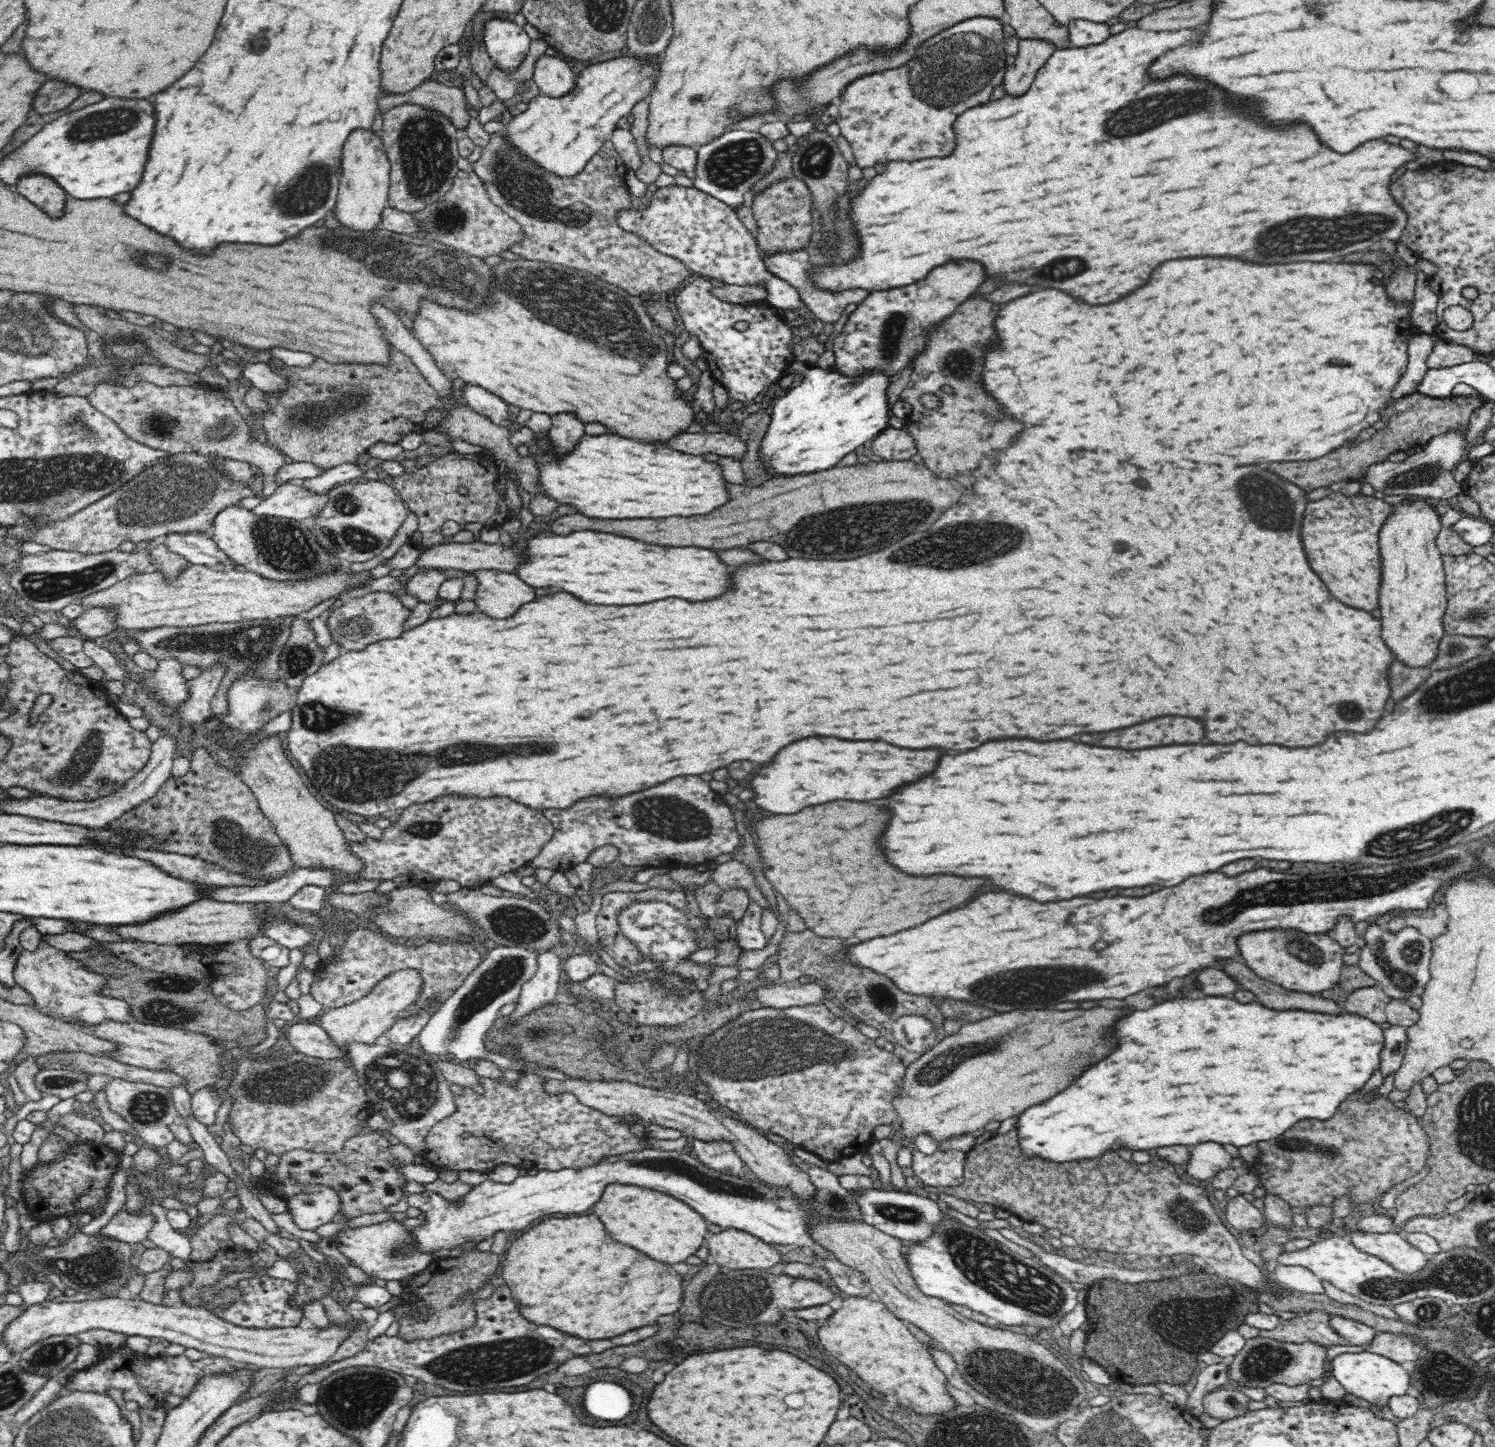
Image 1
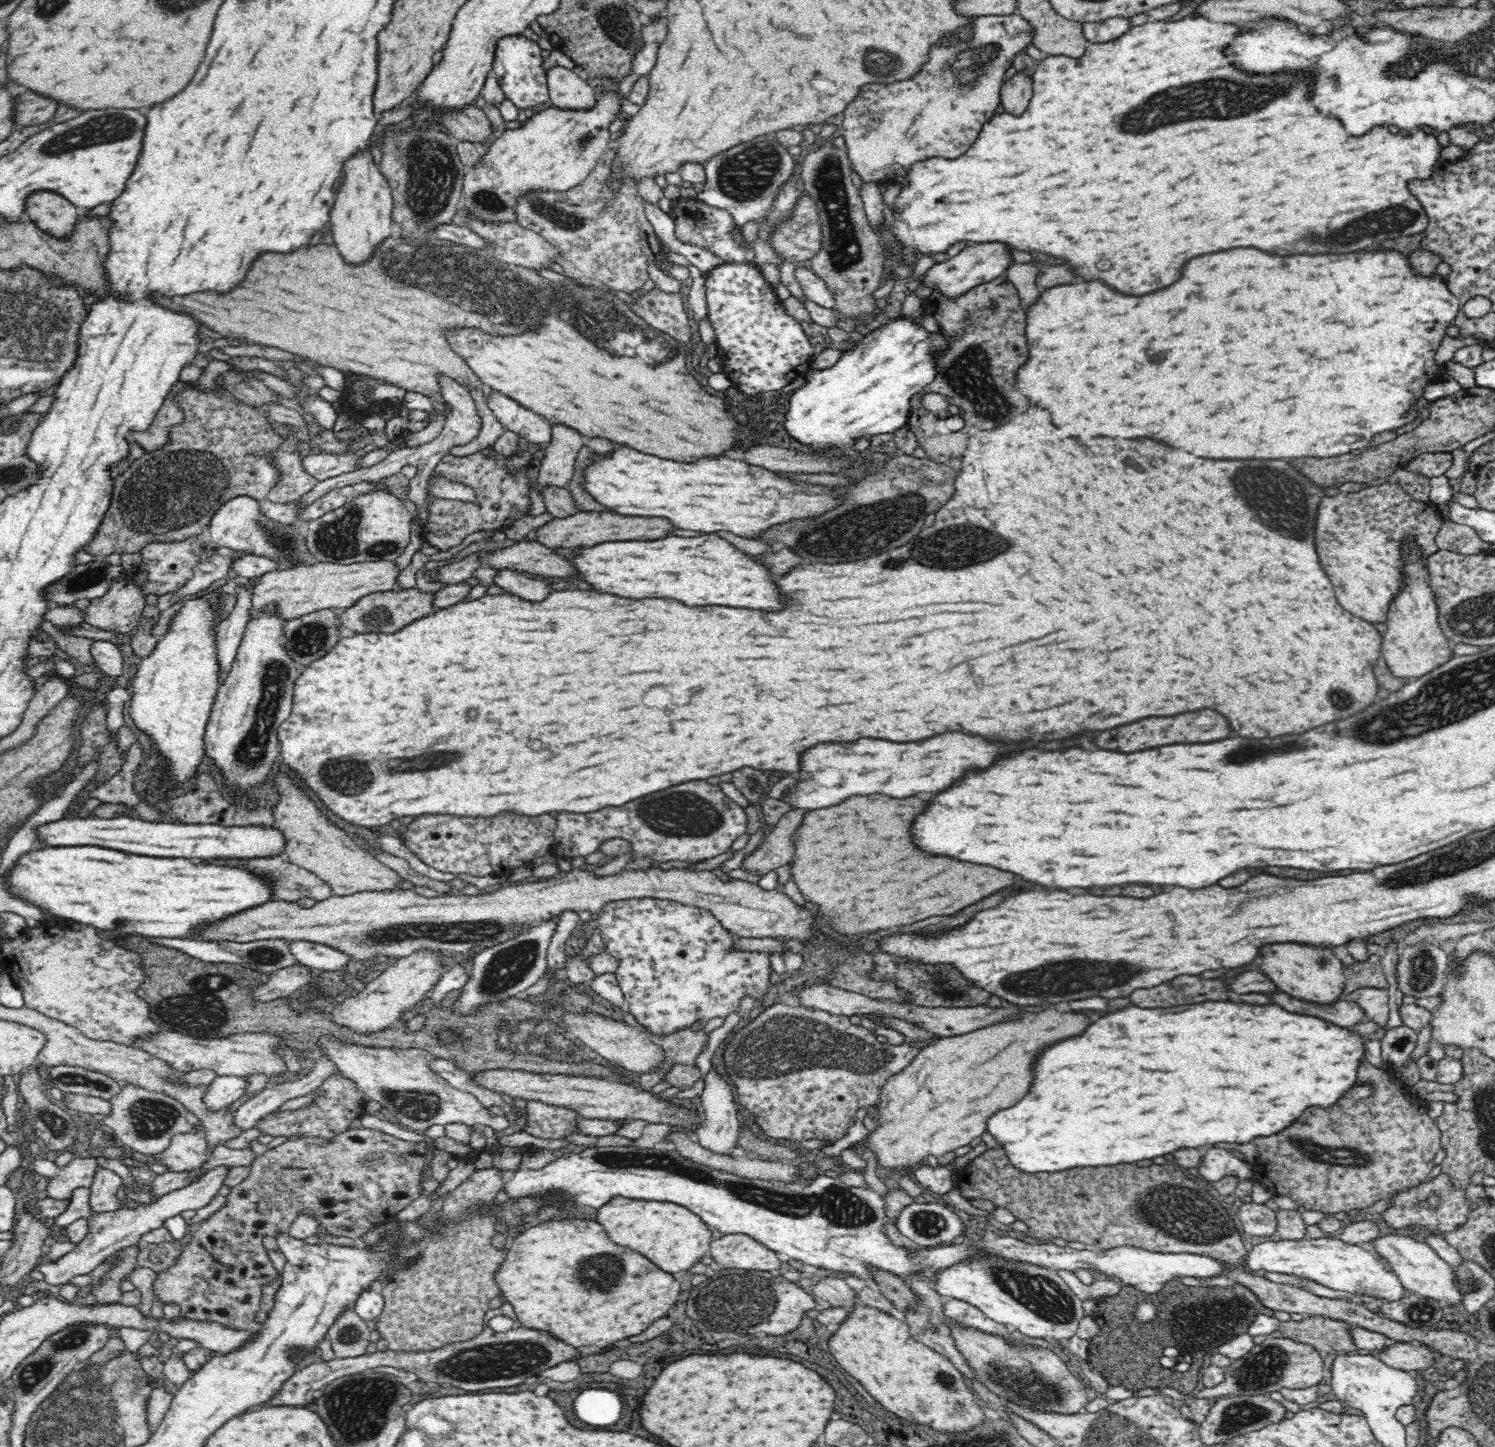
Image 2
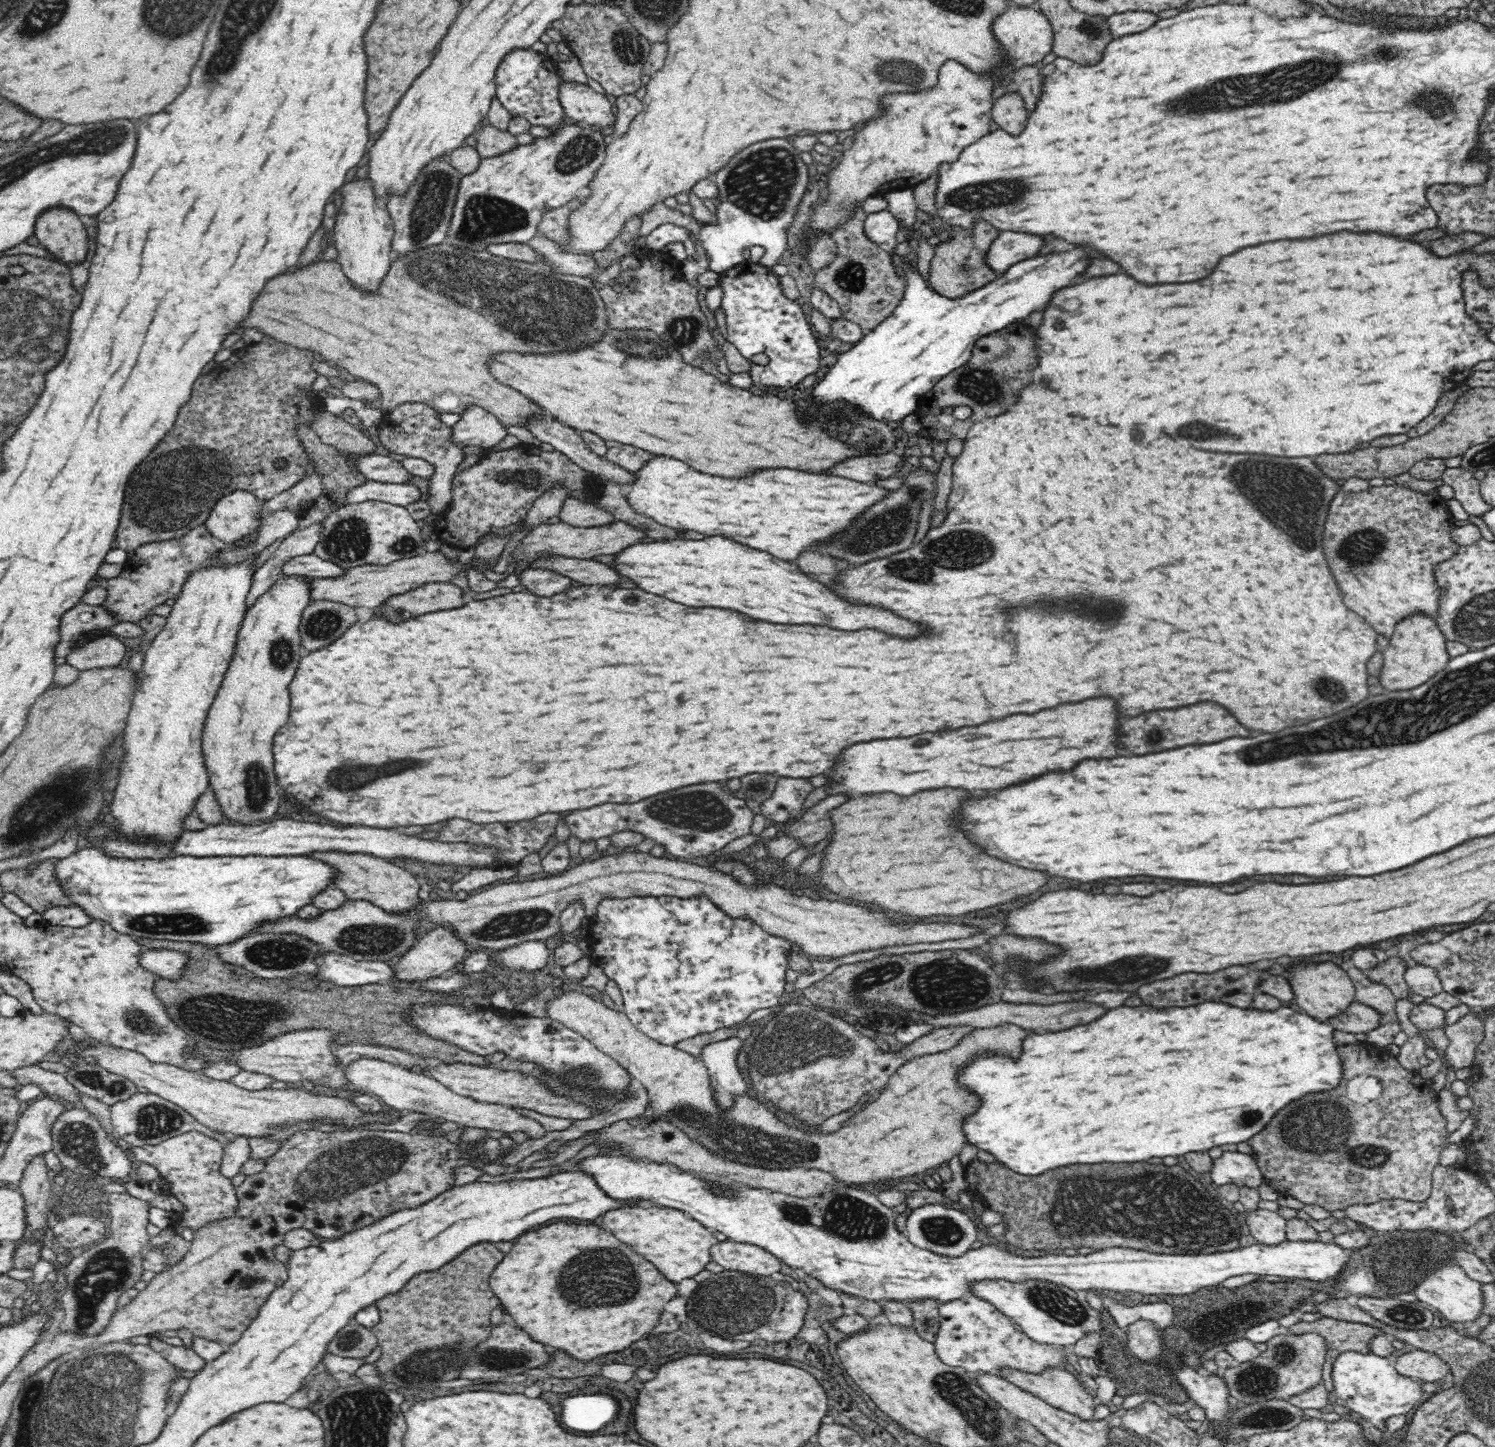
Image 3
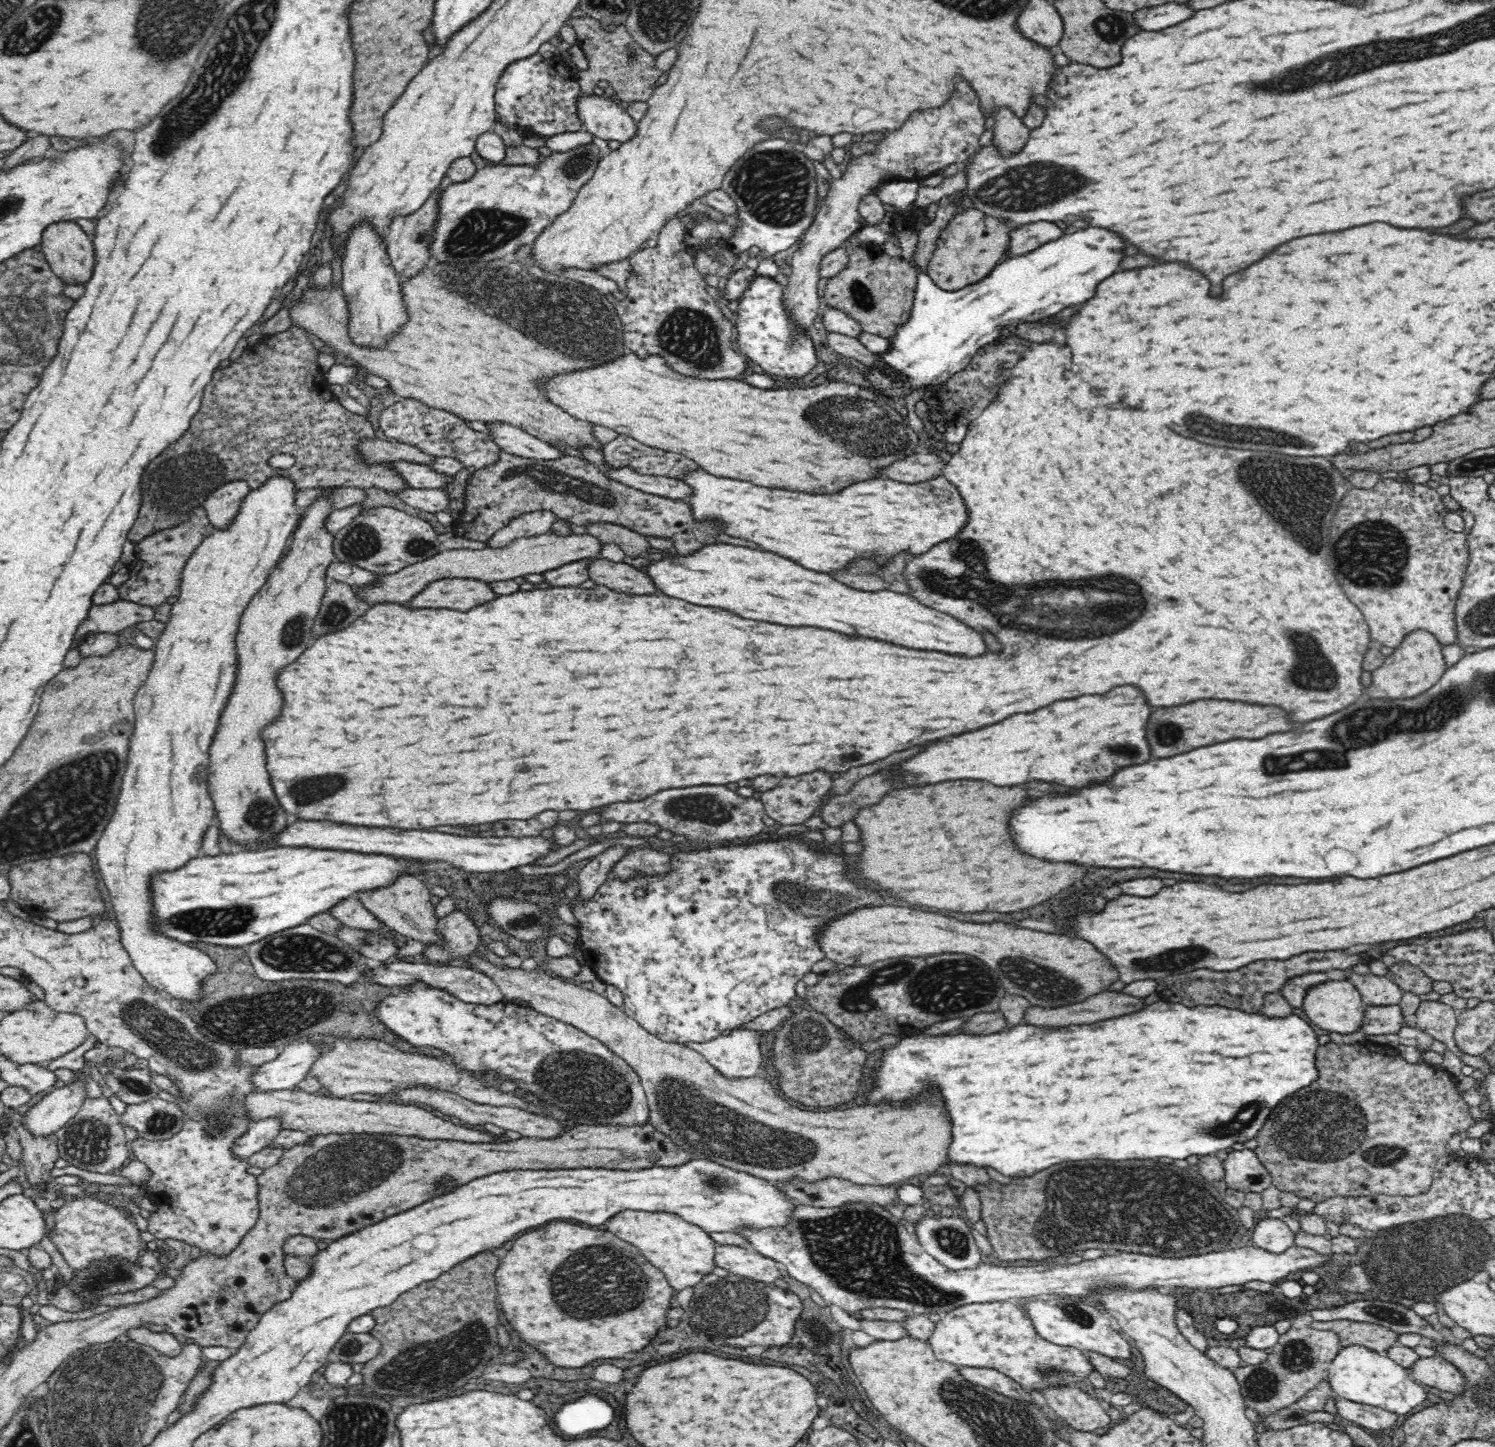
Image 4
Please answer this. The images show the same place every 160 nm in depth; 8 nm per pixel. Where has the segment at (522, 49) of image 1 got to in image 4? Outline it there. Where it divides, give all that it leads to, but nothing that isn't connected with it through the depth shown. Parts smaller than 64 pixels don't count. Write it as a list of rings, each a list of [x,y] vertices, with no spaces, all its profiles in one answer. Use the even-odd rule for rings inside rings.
[[[534,54],[522,60],[516,60],[508,64],[502,72],[495,92],[495,109],[497,120],[512,126],[519,134],[522,132],[533,132],[548,138],[560,132],[578,132],[584,130],[578,113],[576,112],[576,100],[582,94],[577,77],[573,74],[572,69],[566,67],[564,60],[560,58],[543,57],[540,54]]]

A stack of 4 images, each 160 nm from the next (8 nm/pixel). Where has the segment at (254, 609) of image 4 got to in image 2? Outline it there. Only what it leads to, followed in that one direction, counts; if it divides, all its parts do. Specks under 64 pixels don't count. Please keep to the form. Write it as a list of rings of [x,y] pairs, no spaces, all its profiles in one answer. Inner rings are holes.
[[[261,614],[250,619],[226,680],[217,688],[205,728],[205,749],[215,760],[230,790],[242,792],[268,780],[280,752],[278,729],[292,712],[292,692],[300,675],[298,664],[280,646],[282,619]]]

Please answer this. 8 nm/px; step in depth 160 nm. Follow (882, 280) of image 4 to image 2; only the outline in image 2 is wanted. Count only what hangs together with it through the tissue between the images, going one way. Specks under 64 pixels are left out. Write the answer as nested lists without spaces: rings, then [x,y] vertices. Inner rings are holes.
[[[823,143],[810,150],[806,156],[802,156],[802,180],[805,184],[805,192],[815,202],[821,220],[821,244],[820,250],[808,260],[808,265],[817,273],[822,280],[831,288],[834,293],[836,310],[844,312],[851,318],[861,318],[864,314],[871,316],[876,310],[876,299],[872,298],[872,292],[880,287],[880,278],[884,272],[884,256],[880,250],[880,242],[876,234],[872,232],[868,220],[866,220],[865,208],[859,189],[852,182],[850,177],[851,162],[847,155],[846,147],[836,147],[833,144]]]

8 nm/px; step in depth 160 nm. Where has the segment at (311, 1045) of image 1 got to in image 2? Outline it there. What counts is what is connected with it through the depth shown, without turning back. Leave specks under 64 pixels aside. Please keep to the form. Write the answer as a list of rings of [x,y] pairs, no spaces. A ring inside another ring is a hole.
[[[333,1034],[318,1036],[316,1043],[318,1043],[317,1050],[319,1050],[326,1060],[330,1060],[346,1078],[353,1080],[357,1084],[357,1087],[366,1095],[366,1098],[380,1102],[382,1111],[392,1121],[398,1121],[399,1126],[405,1130],[423,1133],[428,1127],[434,1125],[461,1122],[470,1127],[479,1125],[492,1133],[503,1131],[509,1126],[503,1112],[484,1108],[474,1095],[452,1087],[446,1079],[433,1071],[430,1067],[430,1061],[434,1060],[434,1058],[423,1048],[384,1047],[379,1046],[377,1043],[373,1043],[371,1046],[352,1044],[351,1042],[341,1040],[341,1038]]]

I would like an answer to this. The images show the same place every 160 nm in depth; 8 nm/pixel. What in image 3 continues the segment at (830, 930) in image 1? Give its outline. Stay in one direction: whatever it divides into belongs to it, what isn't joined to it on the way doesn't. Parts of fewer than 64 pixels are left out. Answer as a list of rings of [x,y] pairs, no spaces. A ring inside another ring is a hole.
[[[940,788],[930,792],[918,792],[914,796],[894,796],[894,794],[878,794],[878,796],[860,796],[848,799],[846,804],[834,808],[830,812],[830,820],[834,824],[832,838],[826,846],[826,854],[822,858],[820,868],[820,884],[830,892],[850,898],[850,902],[872,902],[884,910],[906,916],[960,916],[972,910],[984,910],[996,904],[1004,904],[1018,896],[1026,896],[1044,886],[1050,876],[1044,872],[1032,872],[1026,868],[1018,868],[1006,864],[998,858],[986,856],[978,848],[974,848],[964,834],[956,832],[950,826],[950,816],[958,810],[962,800],[968,800],[976,792]]]

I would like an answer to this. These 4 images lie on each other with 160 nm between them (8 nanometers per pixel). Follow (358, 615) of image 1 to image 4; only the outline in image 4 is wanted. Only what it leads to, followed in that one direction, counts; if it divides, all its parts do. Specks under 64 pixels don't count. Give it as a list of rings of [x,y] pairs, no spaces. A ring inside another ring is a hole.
[[[449,578],[430,582],[406,604],[410,608],[454,608],[466,612],[496,596],[486,581]]]

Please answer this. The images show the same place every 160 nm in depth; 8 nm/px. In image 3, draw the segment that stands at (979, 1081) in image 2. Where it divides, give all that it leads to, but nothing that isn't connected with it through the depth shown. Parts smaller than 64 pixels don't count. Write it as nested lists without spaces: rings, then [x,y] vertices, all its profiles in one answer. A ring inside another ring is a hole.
[[[570,991],[561,995],[550,1002],[547,1016],[588,1039],[600,1052],[616,1060],[634,1078],[638,1078],[646,1087],[649,1101],[656,1114],[655,1118],[660,1117],[673,1124],[685,1132],[690,1139],[724,1158],[762,1168],[815,1168],[836,1176],[843,1183],[859,1187],[889,1183],[904,1176],[933,1171],[935,1167],[959,1154],[966,1146],[962,1120],[964,1116],[970,1116],[978,1110],[980,1098],[970,1094],[966,1088],[958,1084],[958,1072],[970,1060],[982,1054],[1002,1054],[1002,1056],[1012,1056],[1016,1060],[1022,1052],[1024,1038],[1028,1034],[1034,1034],[1014,1024],[1002,1024],[998,1028],[972,1029],[966,1036],[960,1038],[960,1042],[954,1048],[946,1052],[913,1058],[897,1068],[897,1071],[890,1076],[885,1086],[886,1090],[878,1096],[878,1100],[868,1104],[860,1114],[856,1114],[850,1122],[846,1122],[842,1130],[819,1136],[814,1133],[816,1128],[800,1128],[784,1124],[780,1117],[766,1109],[766,1102],[760,1103],[752,1096],[738,1095],[734,1099],[734,1106],[729,1111],[722,1111],[712,1095],[708,1071],[701,1058],[694,1057],[674,1045],[663,1045],[652,1040],[632,1024],[625,1012],[611,1010],[603,1002],[596,1002],[584,993]]]

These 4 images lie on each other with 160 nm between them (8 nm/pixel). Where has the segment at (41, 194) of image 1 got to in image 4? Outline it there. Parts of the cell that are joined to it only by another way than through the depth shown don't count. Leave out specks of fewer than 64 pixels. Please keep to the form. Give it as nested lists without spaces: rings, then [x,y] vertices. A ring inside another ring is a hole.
[[[60,220],[42,230],[41,250],[51,269],[66,283],[88,282],[94,268],[93,241],[72,220]]]

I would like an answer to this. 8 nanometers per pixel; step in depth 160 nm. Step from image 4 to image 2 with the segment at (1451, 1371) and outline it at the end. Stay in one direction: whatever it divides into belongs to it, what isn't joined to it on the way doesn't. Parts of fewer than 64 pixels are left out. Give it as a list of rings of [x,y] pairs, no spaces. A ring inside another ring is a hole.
[[[1396,1341],[1392,1346],[1378,1350],[1374,1355],[1392,1368],[1412,1373],[1422,1368],[1425,1372],[1430,1373],[1438,1367],[1435,1354],[1424,1345],[1412,1341],[1406,1343]]]

